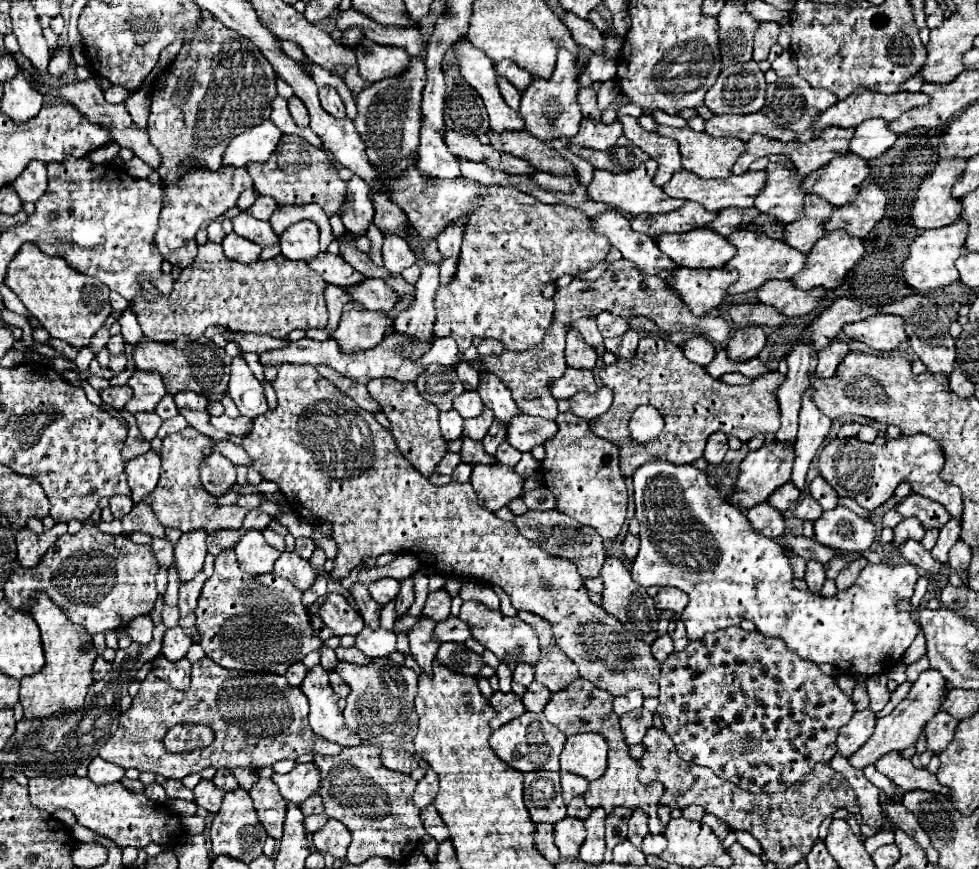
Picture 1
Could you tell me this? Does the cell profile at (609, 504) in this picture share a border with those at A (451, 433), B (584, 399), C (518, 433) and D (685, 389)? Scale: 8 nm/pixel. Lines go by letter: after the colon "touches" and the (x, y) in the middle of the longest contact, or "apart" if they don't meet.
A: apart
B: touches (578, 415)
C: touches (555, 432)
D: touches (612, 442)

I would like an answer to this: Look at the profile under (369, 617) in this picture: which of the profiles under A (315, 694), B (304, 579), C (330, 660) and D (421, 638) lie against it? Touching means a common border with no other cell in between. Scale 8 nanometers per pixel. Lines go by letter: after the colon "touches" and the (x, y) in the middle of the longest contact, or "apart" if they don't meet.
A: apart
B: apart
C: apart
D: apart

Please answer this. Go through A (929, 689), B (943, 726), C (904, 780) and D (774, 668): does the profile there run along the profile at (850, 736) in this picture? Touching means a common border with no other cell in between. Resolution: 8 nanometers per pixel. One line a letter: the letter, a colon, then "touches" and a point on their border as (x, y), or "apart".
A: touches (865, 742)
B: apart
C: apart
D: touches (839, 730)

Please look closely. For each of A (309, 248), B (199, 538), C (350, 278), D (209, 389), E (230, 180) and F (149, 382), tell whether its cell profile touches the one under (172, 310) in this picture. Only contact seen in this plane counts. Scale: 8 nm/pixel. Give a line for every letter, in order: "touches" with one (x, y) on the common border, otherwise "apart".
A: touches (293, 259)
B: apart
C: touches (316, 271)
D: touches (173, 340)
E: touches (194, 258)
F: apart

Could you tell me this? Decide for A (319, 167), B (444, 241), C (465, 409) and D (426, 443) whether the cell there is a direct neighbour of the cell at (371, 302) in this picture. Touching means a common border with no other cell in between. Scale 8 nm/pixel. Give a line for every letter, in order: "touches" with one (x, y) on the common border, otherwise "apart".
A: apart
B: apart
C: apart
D: apart

